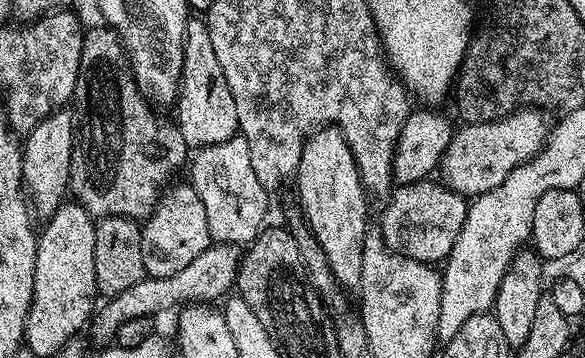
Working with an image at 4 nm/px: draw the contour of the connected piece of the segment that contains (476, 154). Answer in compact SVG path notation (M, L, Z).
M525 108L493 122L470 122L461 125L453 133L440 160L439 177L446 183L447 189L465 196L485 194L498 188L498 184L502 184L502 180L506 180L506 176L510 176L514 168L530 161L547 142L550 122L548 124L544 117L546 114L543 109Z

